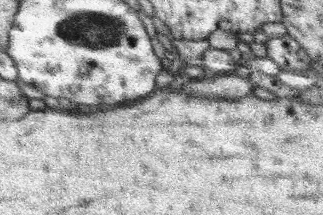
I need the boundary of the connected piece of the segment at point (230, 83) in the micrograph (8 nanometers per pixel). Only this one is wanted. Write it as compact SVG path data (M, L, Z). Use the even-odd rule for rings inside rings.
M230 73L214 79L193 80L182 87L180 86L179 90L195 97L204 96L205 98L237 100L251 95L253 87L248 78Z

